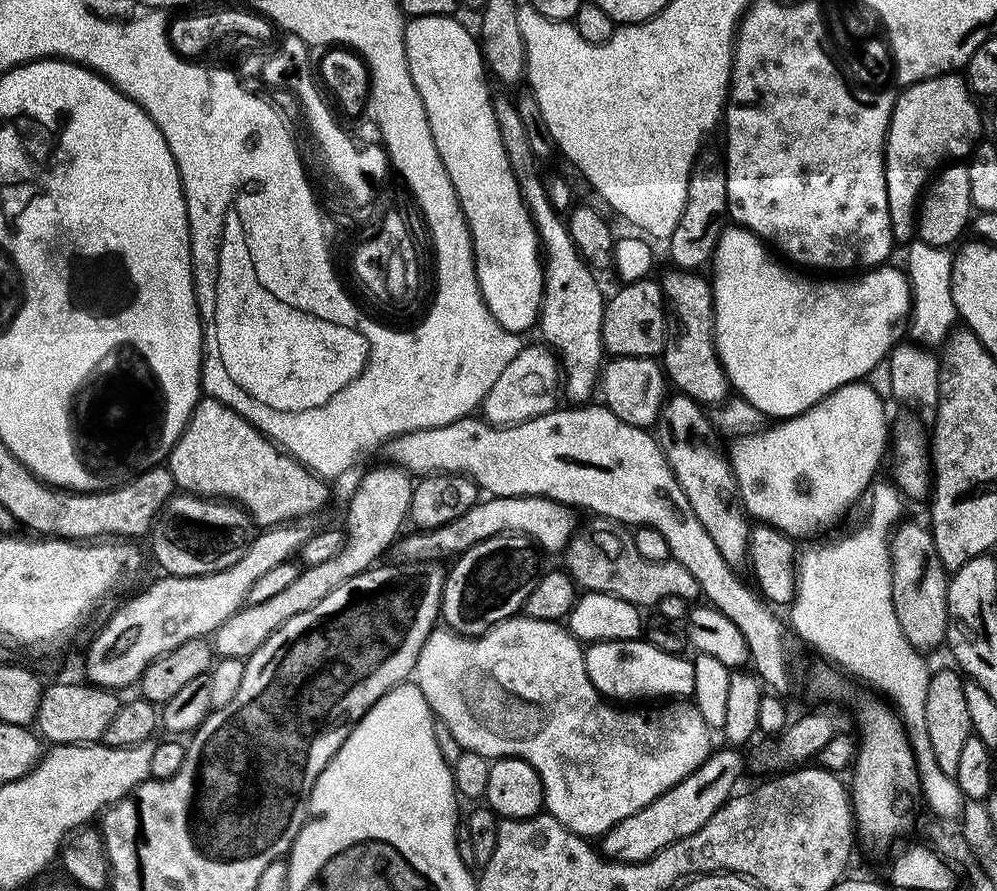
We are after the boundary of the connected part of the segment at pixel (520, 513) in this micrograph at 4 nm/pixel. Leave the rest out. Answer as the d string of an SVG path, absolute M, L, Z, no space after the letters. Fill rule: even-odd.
M488 496L470 506L470 510L462 514L462 518L446 522L446 526L438 526L431 530L416 530L413 531L413 536L401 535L394 545L394 552L397 552L404 562L428 562L433 558L440 558L436 556L455 558L486 538L515 534L527 536L545 553L560 554L578 527L576 516L577 513L567 504L547 500L545 496Z

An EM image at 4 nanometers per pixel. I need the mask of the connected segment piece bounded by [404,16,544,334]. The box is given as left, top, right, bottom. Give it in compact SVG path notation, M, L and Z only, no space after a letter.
M427 16L426 18L411 18L404 26L404 41L406 42L406 62L410 66L410 78L414 78L414 86L422 98L422 106L426 106L426 118L430 122L430 134L434 138L434 146L438 146L438 154L442 158L442 166L446 166L446 174L450 174L450 182L454 182L454 190L460 199L460 209L468 223L470 238L472 239L472 253L476 259L476 277L482 298L494 314L494 318L506 330L517 334L524 334L528 327L537 323L540 315L540 303L544 300L544 266L542 263L542 249L536 238L536 228L532 225L532 218L528 215L528 208L520 196L520 187L510 170L510 162L506 158L506 150L502 150L502 134L498 134L498 122L494 118L494 92L488 89L490 76L484 66L484 55L480 53L480 46L475 35L472 36L459 24L459 19L451 16Z

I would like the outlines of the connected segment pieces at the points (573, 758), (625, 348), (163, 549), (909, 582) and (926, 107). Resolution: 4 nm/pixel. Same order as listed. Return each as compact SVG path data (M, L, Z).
M517 614L501 624L495 624L489 632L480 636L460 636L447 626L437 626L426 638L422 650L418 654L414 683L422 690L426 702L432 708L433 717L457 740L465 752L477 752L487 758L516 756L520 760L530 762L534 770L538 770L540 781L544 787L544 806L549 816L555 816L556 821L565 824L569 830L585 838L599 838L609 832L614 825L622 822L622 818L630 818L638 810L642 810L654 798L658 798L666 790L670 790L682 778L689 776L698 766L702 766L713 751L713 733L710 731L704 716L692 702L660 702L655 706L617 706L600 695L586 674L584 648L563 623L555 620L535 620L523 614Z
M659 279L629 280L621 285L613 296L607 297L604 306L602 342L605 353L612 358L617 356L659 357L664 350L664 339L668 336L668 317Z
M173 494L152 523L152 556L169 576L205 576L226 570L246 554L258 525L239 504L195 494Z
M901 523L891 533L890 558L892 559L892 601L894 614L898 618L898 626L902 626L902 634L906 634L906 642L914 646L917 652L928 654L931 648L945 643L948 634L948 582L949 573L944 563L938 558L938 550L932 541L932 533L927 527L920 524Z
M960 74L910 84L897 95L884 150L892 238L897 245L907 245L917 235L918 201L933 173L949 162L971 157L972 149L981 139L980 108L976 104L977 97Z

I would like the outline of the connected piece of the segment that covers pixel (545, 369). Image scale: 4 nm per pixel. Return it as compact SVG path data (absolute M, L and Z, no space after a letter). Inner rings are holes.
M525 345L521 347L514 361L510 362L501 377L490 388L482 405L483 419L497 427L521 424L532 417L541 416L553 411L558 404L556 401L560 390L560 367L557 357L545 346Z

